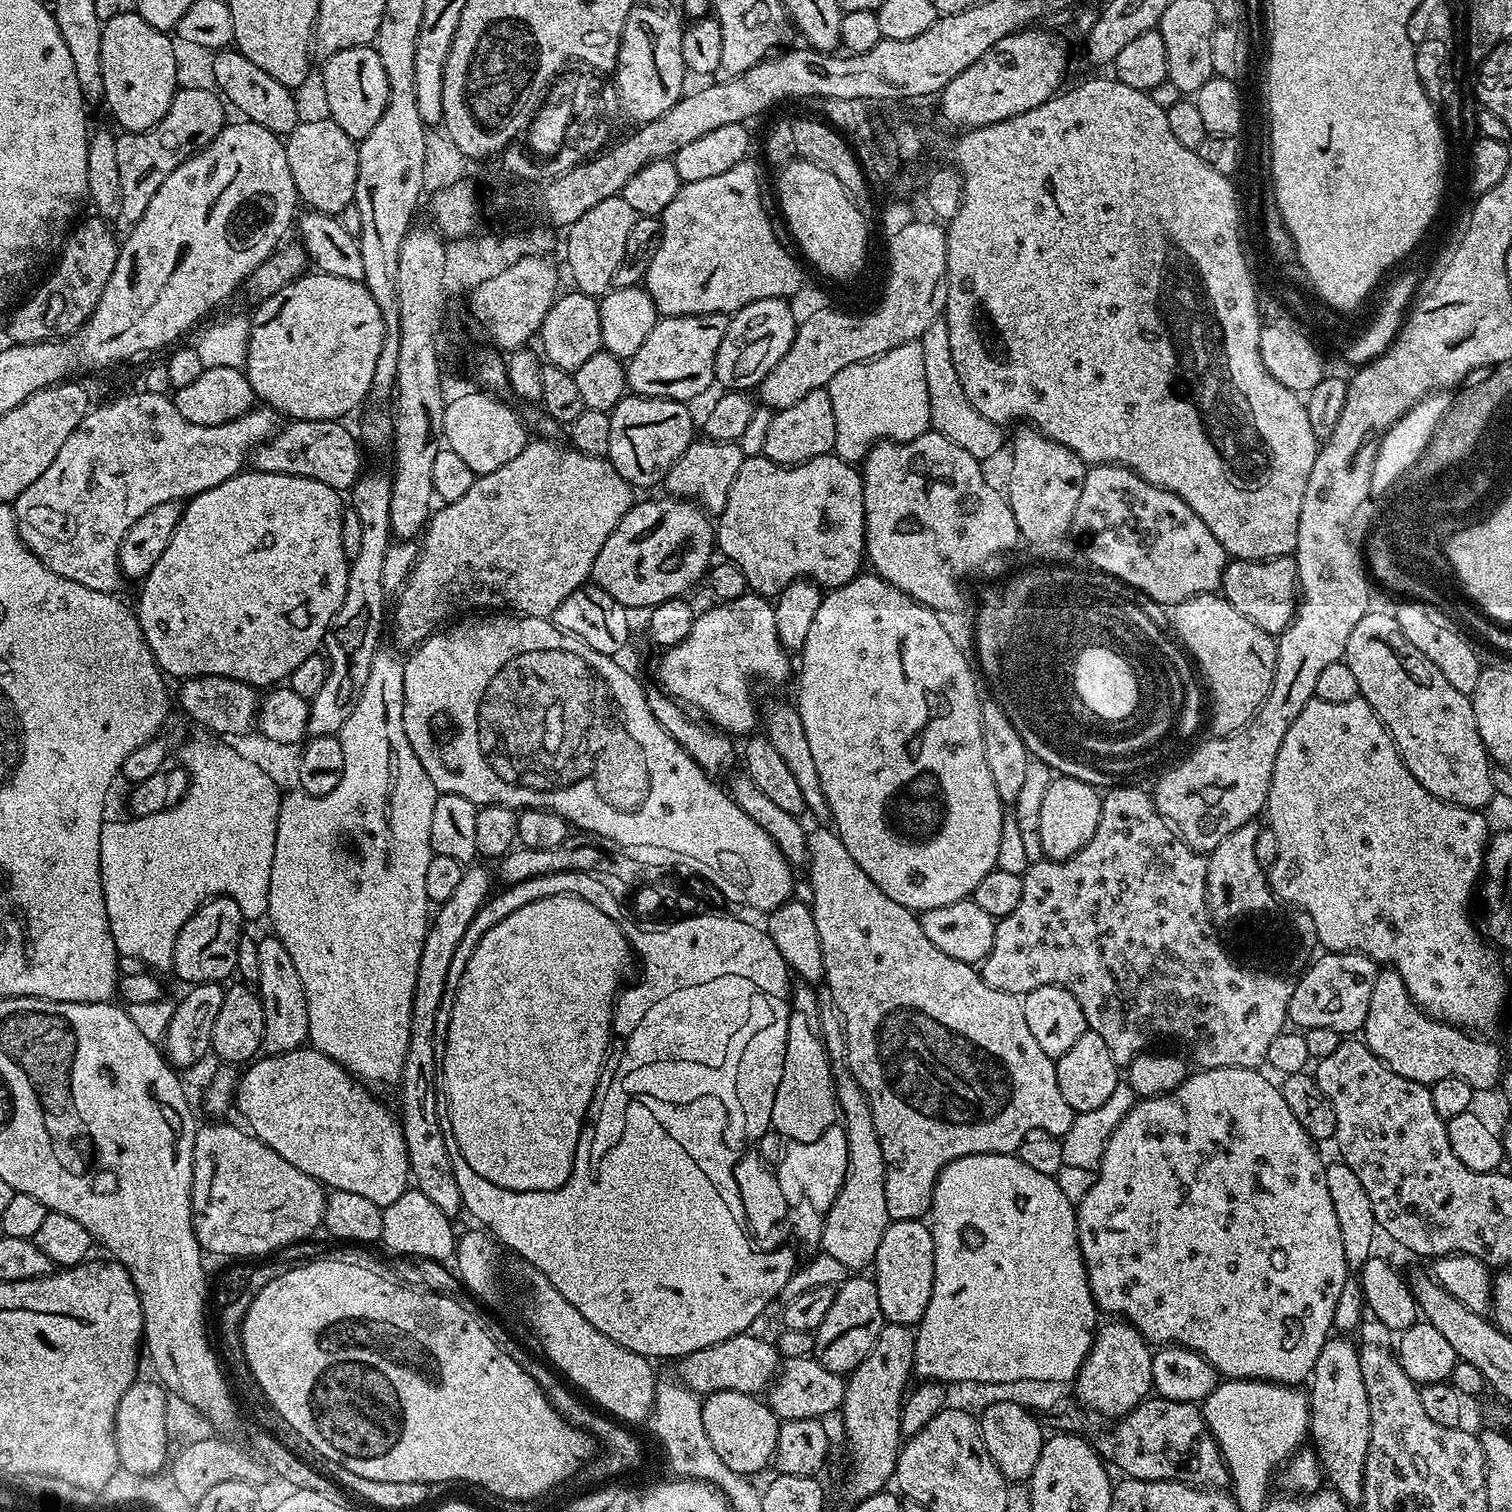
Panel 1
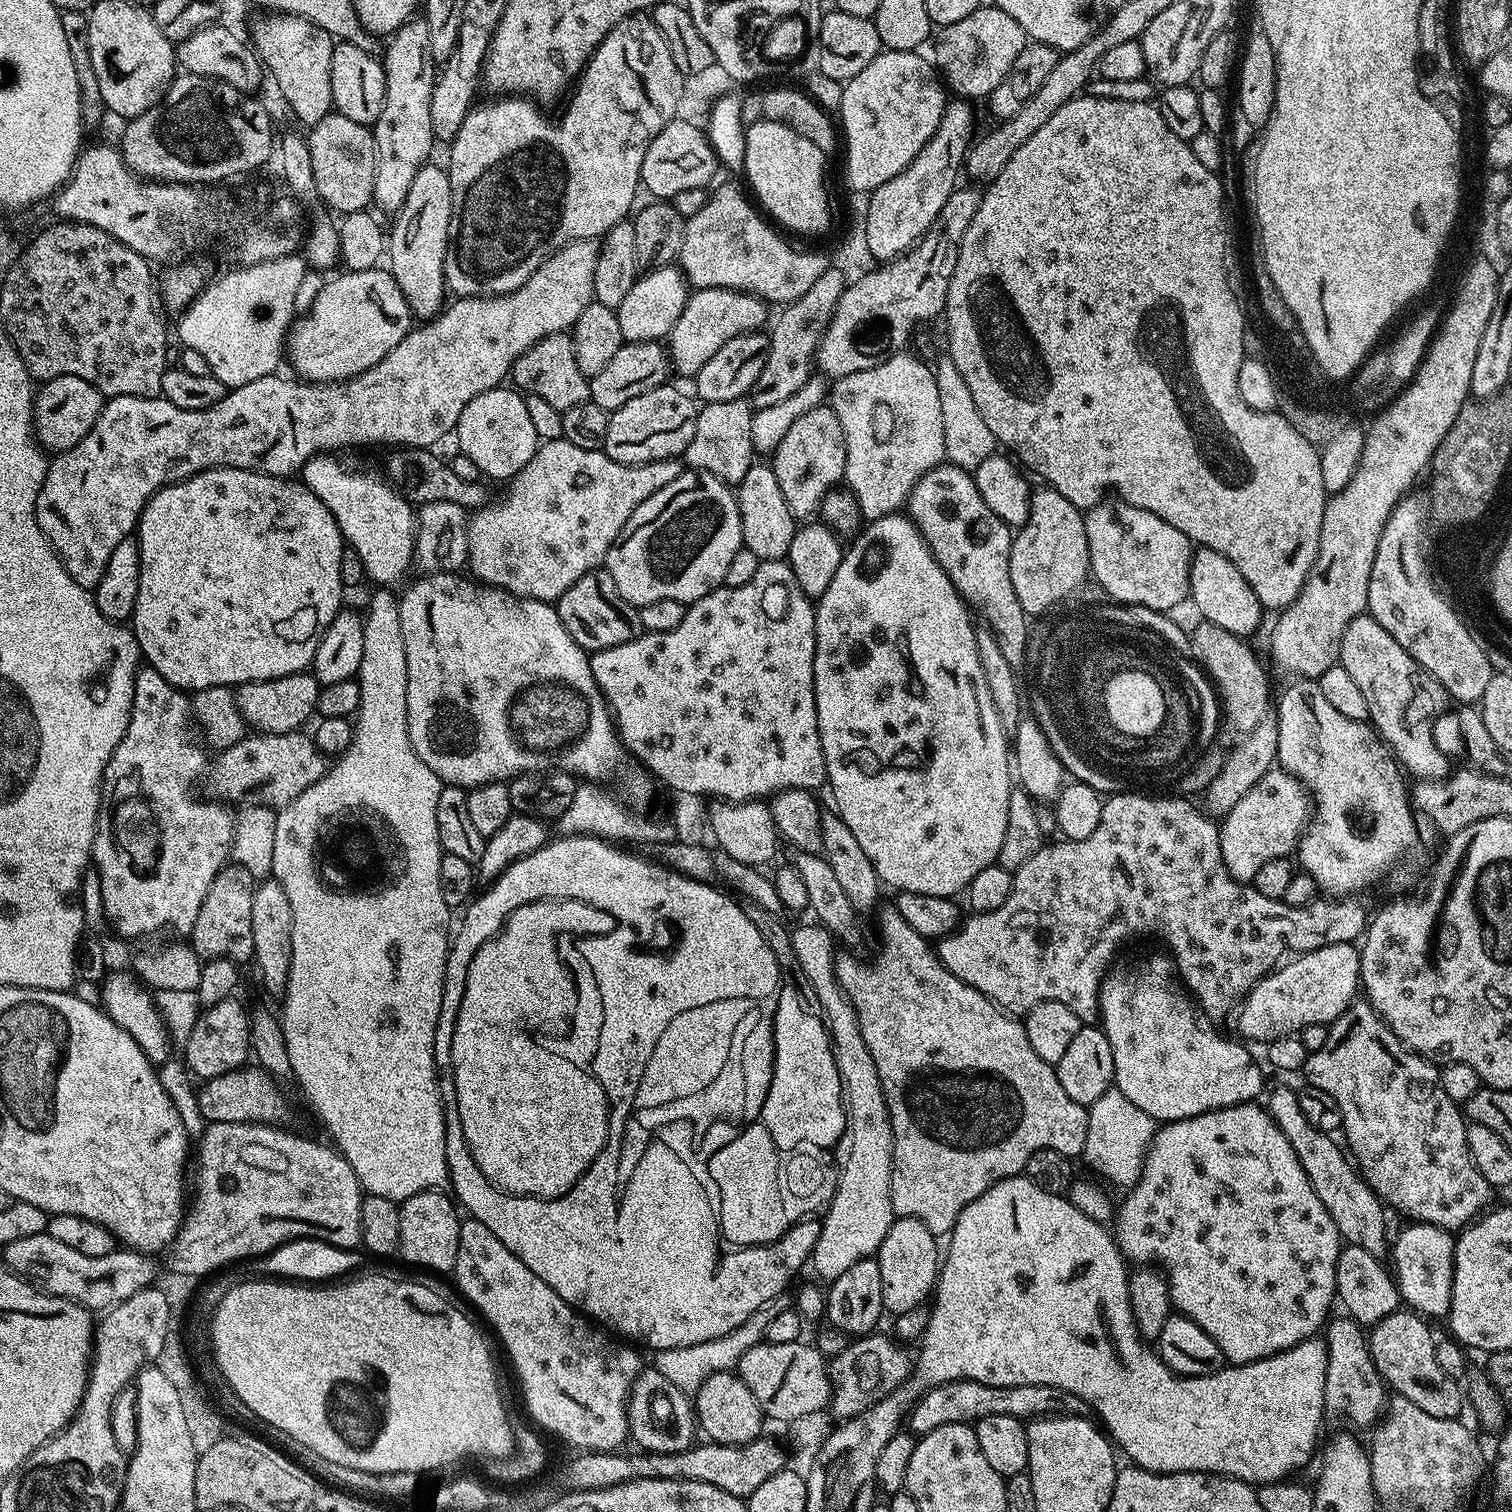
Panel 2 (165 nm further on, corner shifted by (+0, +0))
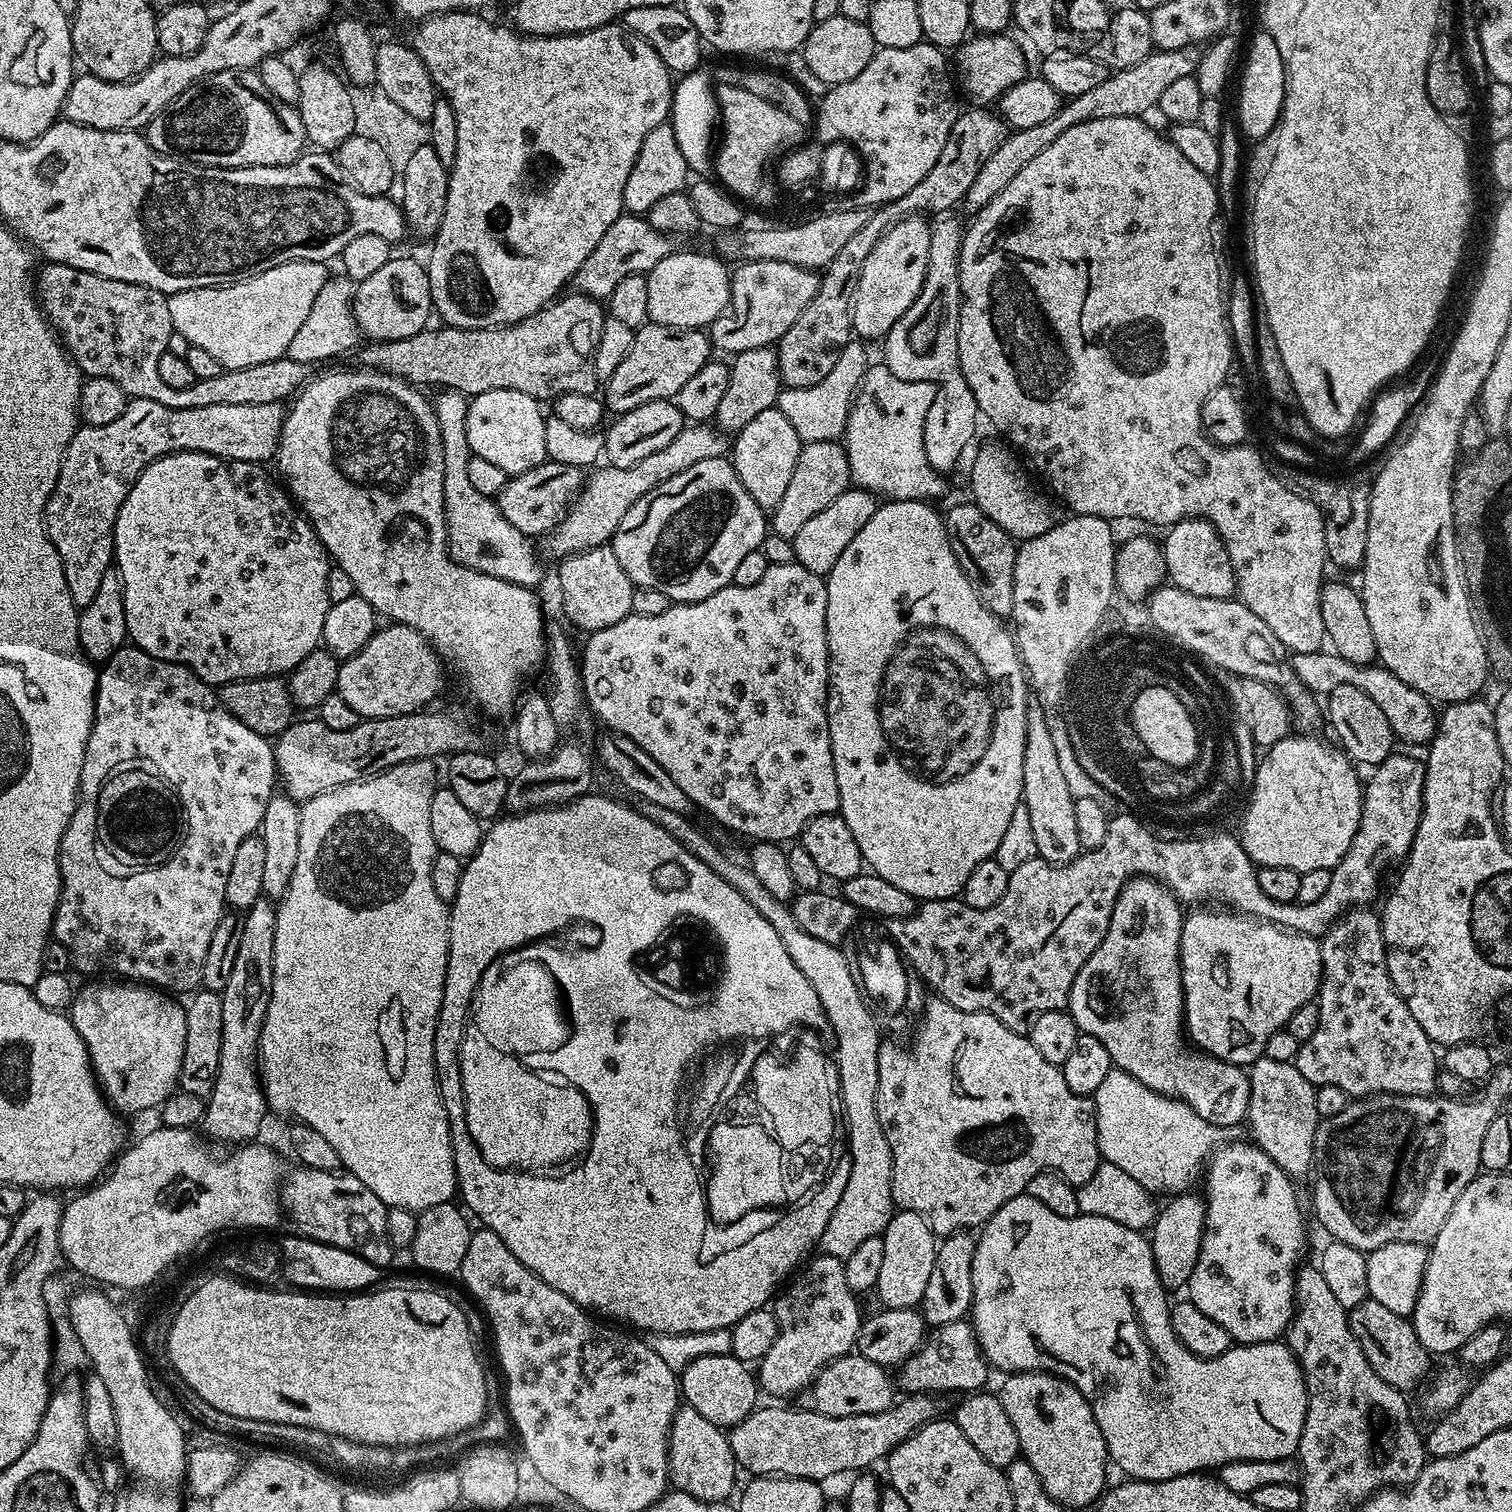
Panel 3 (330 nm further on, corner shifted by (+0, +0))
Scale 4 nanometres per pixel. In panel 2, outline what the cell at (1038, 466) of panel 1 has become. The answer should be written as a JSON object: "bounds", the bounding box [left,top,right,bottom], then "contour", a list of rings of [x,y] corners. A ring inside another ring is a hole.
{"bounds":[1010,486,1090,618],"contour":[[[1040,486],[1031,493],[1031,500],[1029,502],[1029,516],[1028,521],[1018,528],[1018,531],[1012,538],[1012,549],[1010,550],[1010,582],[1014,582],[1014,594],[1018,594],[1018,602],[1022,606],[1022,610],[1032,618],[1040,616],[1043,612],[1048,612],[1055,606],[1059,600],[1064,600],[1080,583],[1085,579],[1089,579],[1090,569],[1088,567],[1088,543],[1086,542],[1086,526],[1084,525],[1084,518],[1081,509],[1075,508],[1072,503],[1066,498],[1062,498],[1062,494],[1058,494],[1055,490],[1047,486]]]}

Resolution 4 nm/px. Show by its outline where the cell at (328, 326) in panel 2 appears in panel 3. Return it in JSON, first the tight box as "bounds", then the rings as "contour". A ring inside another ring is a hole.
{"bounds":[352,255,434,341],"contour":[[[397,255],[386,262],[370,278],[356,284],[356,297],[352,299],[352,313],[361,333],[369,341],[401,340],[425,331],[434,309],[430,294],[428,269],[423,263],[408,256]]]}

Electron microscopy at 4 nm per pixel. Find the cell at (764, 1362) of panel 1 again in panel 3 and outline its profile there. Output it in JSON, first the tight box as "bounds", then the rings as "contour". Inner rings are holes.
{"bounds":[799,1354,894,1418],"contour":[[[859,1354],[840,1356],[812,1379],[812,1383],[799,1393],[799,1407],[810,1412],[821,1412],[834,1418],[853,1416],[854,1414],[878,1414],[892,1407],[894,1380],[888,1377],[889,1369],[883,1364],[870,1362],[870,1358]]]}

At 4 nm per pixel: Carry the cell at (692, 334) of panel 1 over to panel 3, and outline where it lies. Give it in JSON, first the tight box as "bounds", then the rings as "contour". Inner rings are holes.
{"bounds":[710,260,820,354],"contour":[[[745,260],[740,268],[731,273],[732,277],[732,301],[726,306],[726,310],[710,326],[710,339],[713,349],[720,348],[727,354],[745,352],[755,348],[767,348],[775,345],[798,322],[798,314],[810,306],[810,298],[818,294],[820,276],[813,269],[794,266],[790,262],[774,262],[773,260]]]}

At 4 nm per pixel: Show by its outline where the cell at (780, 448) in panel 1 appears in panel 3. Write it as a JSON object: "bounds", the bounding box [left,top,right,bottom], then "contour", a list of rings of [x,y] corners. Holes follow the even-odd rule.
{"bounds":[771,440,851,541],"contour":[[[827,440],[804,444],[798,454],[798,462],[794,462],[794,474],[790,474],[790,482],[782,494],[782,502],[778,502],[778,506],[771,509],[771,535],[792,541],[809,518],[814,518],[814,514],[826,510],[826,506],[830,506],[830,502],[838,498],[838,494],[850,487],[851,478],[848,451],[844,449],[843,443]]]}

